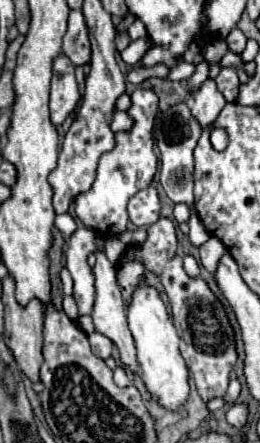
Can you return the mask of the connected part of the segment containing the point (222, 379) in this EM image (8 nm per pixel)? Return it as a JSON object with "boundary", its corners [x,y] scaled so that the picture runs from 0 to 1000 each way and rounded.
{"boundary":[[[612,492],[565,519],[573,519],[573,537],[535,555],[496,555],[465,591],[488,582],[535,582],[565,609],[588,609],[619,623],[627,650],[658,682],[665,727],[696,763],[696,804],[735,840],[765,894],[788,907],[858,894],[881,867],[881,840],[912,813],[896,740],[865,713],[865,700],[773,628],[719,623],[719,614],[704,609],[704,582],[665,578],[681,569],[681,533],[673,533],[665,501],[642,492]]]}

